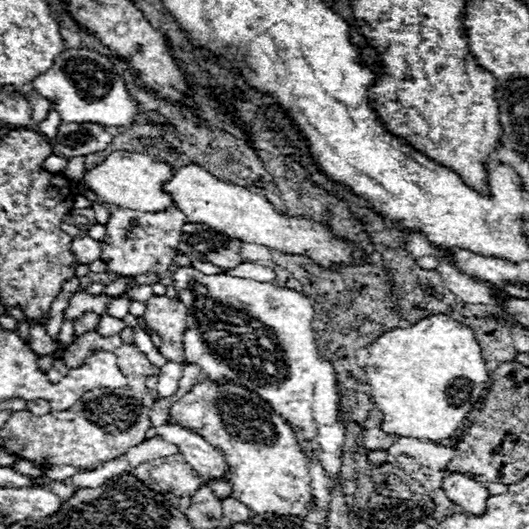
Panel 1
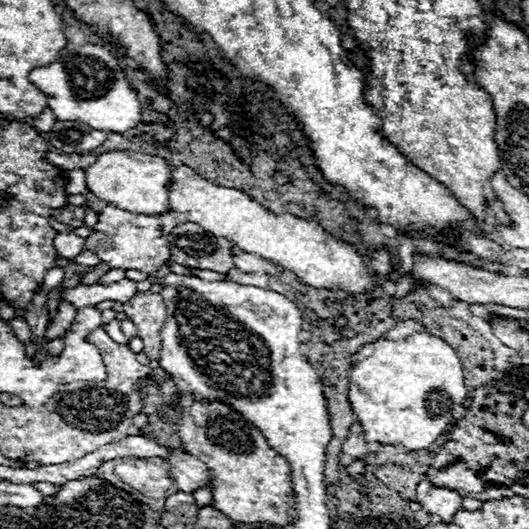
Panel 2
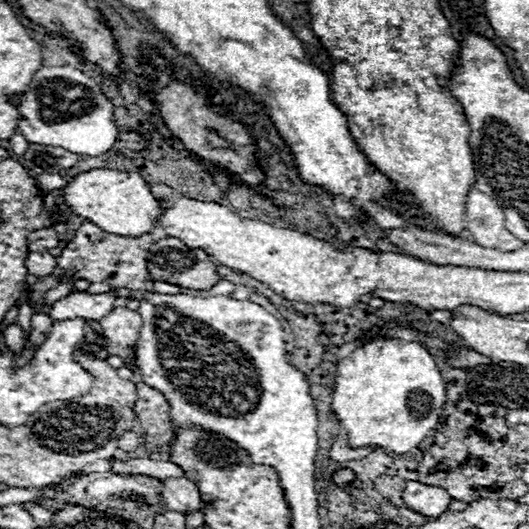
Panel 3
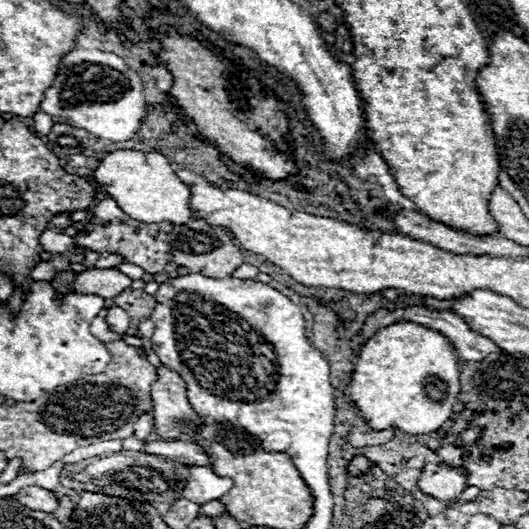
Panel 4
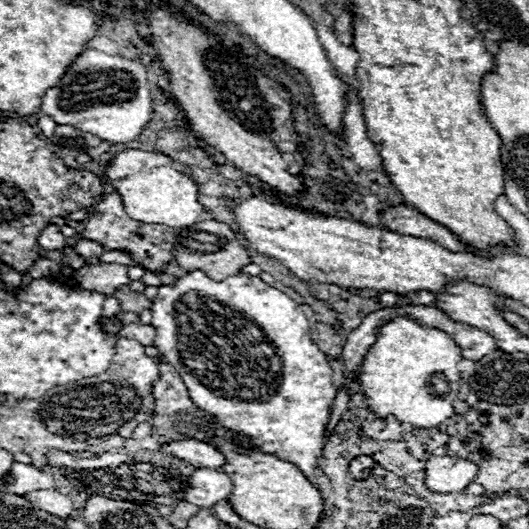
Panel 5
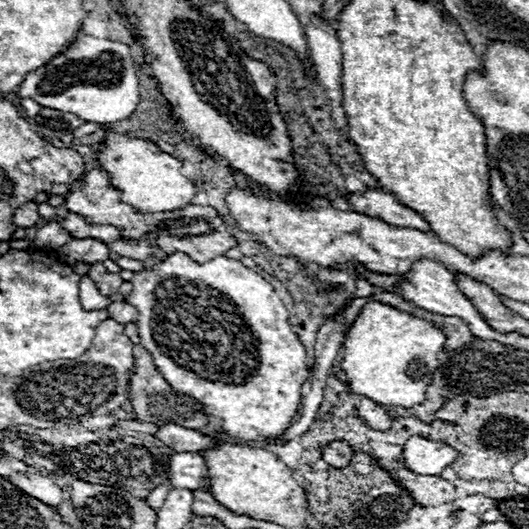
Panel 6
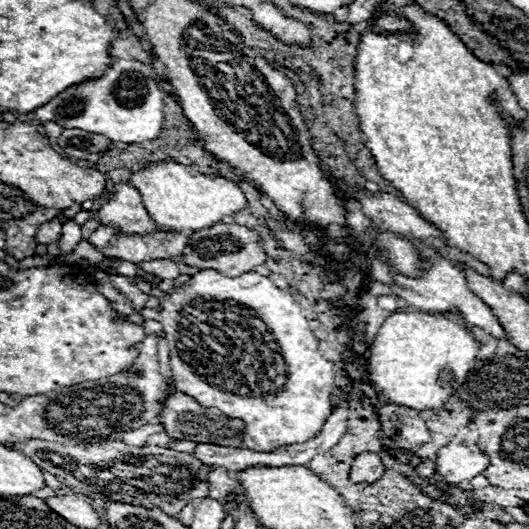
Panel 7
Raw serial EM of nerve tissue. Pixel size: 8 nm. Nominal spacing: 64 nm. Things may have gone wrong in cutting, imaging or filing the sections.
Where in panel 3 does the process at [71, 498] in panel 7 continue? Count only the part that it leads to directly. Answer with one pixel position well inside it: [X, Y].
[13, 517]

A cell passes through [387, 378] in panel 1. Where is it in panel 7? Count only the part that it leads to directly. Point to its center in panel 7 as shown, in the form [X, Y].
[417, 361]

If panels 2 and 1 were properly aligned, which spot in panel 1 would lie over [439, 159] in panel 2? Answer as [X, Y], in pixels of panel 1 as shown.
[449, 144]

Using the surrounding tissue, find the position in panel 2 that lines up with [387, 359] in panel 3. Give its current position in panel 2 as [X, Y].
[408, 352]

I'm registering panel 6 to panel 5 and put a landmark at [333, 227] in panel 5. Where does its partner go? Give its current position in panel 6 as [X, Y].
[311, 213]

